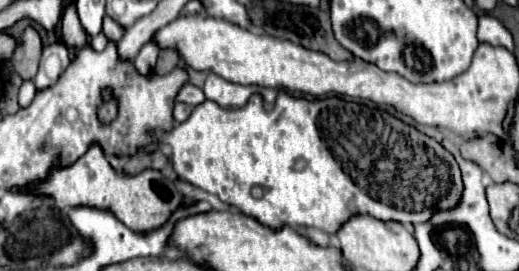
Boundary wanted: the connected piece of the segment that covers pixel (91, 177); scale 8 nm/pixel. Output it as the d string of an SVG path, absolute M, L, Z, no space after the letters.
M92 144L88 152L72 166L50 168L48 176L44 180L28 184L26 192L34 196L50 196L54 200L54 206L60 210L66 206L90 206L98 210L108 210L134 232L150 232L162 226L180 204L188 206L194 202L192 198L186 198L180 192L176 192L174 184L168 178L164 178L158 170L144 170L136 176L116 172L98 144Z

